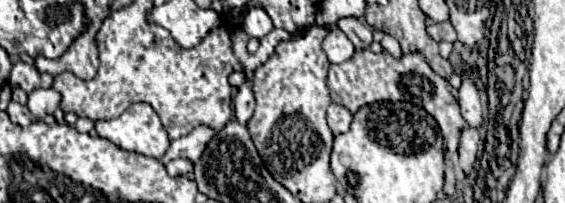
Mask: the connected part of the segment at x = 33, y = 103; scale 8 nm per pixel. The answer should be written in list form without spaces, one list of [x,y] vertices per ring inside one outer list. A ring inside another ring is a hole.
[[[36,89],[30,93],[28,97],[28,109],[38,117],[42,119],[44,115],[48,113],[54,113],[60,105],[60,93],[56,89]]]

